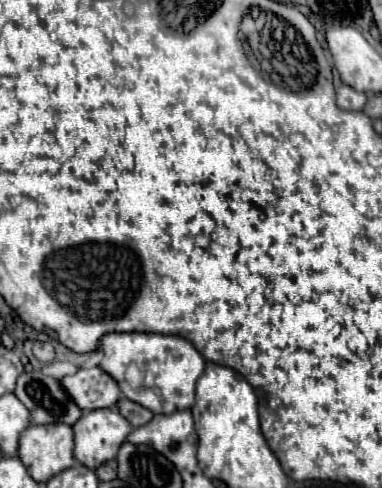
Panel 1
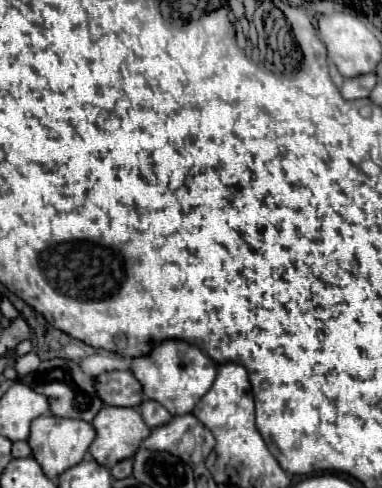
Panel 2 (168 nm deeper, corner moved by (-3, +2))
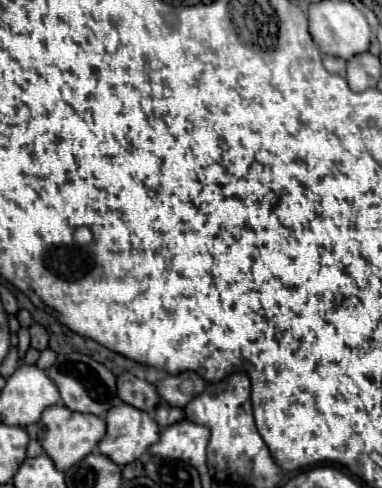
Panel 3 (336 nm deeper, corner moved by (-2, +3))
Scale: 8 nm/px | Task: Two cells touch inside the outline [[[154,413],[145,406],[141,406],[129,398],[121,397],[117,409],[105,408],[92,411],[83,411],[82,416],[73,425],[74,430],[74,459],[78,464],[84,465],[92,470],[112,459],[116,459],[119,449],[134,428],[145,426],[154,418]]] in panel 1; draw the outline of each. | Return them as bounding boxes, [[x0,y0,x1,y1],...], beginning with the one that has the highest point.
[[117,397,154,428],[73,408,134,470]]

